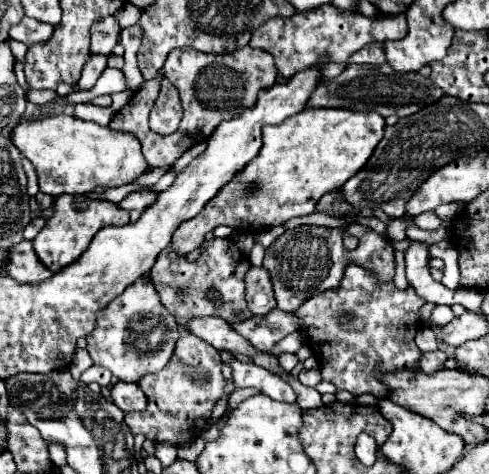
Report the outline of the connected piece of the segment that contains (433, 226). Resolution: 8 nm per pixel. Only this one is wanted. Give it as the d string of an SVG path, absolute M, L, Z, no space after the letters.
M428 211L424 215L416 215L416 227L420 227L422 230L436 230L442 225L442 219L434 213L434 211Z

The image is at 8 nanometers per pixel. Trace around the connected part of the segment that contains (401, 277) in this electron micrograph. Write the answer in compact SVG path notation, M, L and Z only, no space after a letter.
M395 251L395 260L396 260L396 268L395 268L395 276L393 278L394 284L399 289L406 289L406 287L408 287L408 282L405 273L404 252Z

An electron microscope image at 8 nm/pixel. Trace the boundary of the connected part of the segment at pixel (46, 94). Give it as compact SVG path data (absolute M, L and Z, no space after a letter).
M34 87L26 89L26 101L34 103L34 105L44 105L56 99L56 91L36 91Z

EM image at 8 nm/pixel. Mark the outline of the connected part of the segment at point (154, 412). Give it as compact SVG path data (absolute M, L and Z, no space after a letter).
M184 333L176 341L176 351L168 361L168 367L140 379L138 385L148 397L148 407L144 411L126 413L124 423L134 435L142 433L154 443L188 443L198 435L198 419L210 419L216 401L224 395L226 381L220 367L220 353L210 343Z

